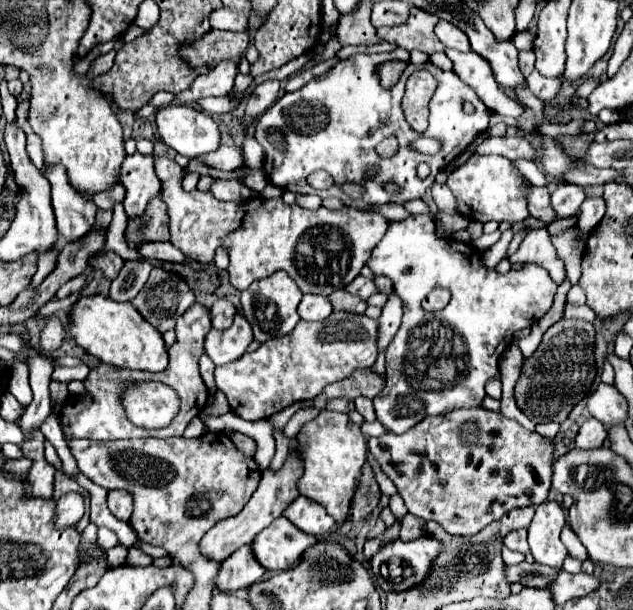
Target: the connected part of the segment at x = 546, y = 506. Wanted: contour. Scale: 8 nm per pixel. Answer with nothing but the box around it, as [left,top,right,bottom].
[529,501,567,569]

